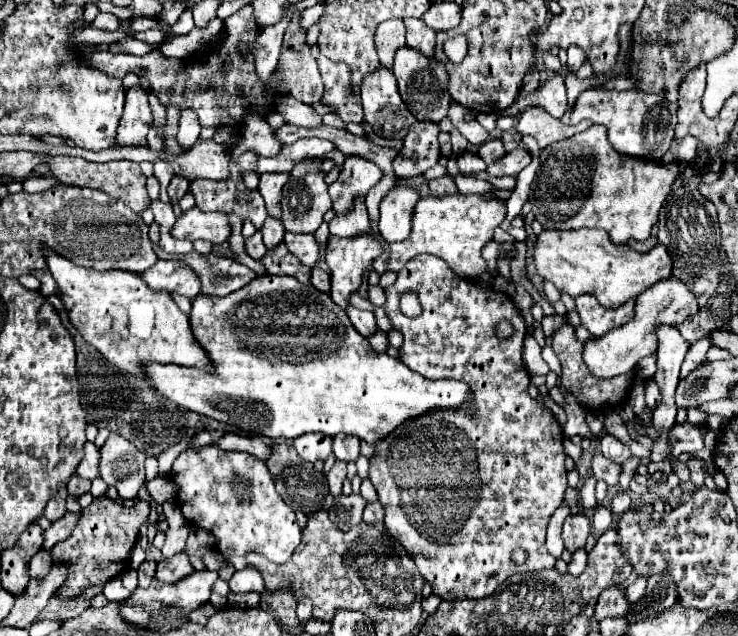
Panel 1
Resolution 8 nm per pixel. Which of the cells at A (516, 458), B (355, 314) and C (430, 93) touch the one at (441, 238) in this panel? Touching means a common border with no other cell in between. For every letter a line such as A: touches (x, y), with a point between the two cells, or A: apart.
A: touches (440, 259)
B: apart
C: apart

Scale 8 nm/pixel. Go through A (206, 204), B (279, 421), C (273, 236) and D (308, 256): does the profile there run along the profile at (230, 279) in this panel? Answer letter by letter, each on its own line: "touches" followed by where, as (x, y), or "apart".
A: apart
B: touches (225, 295)
C: apart
D: apart

